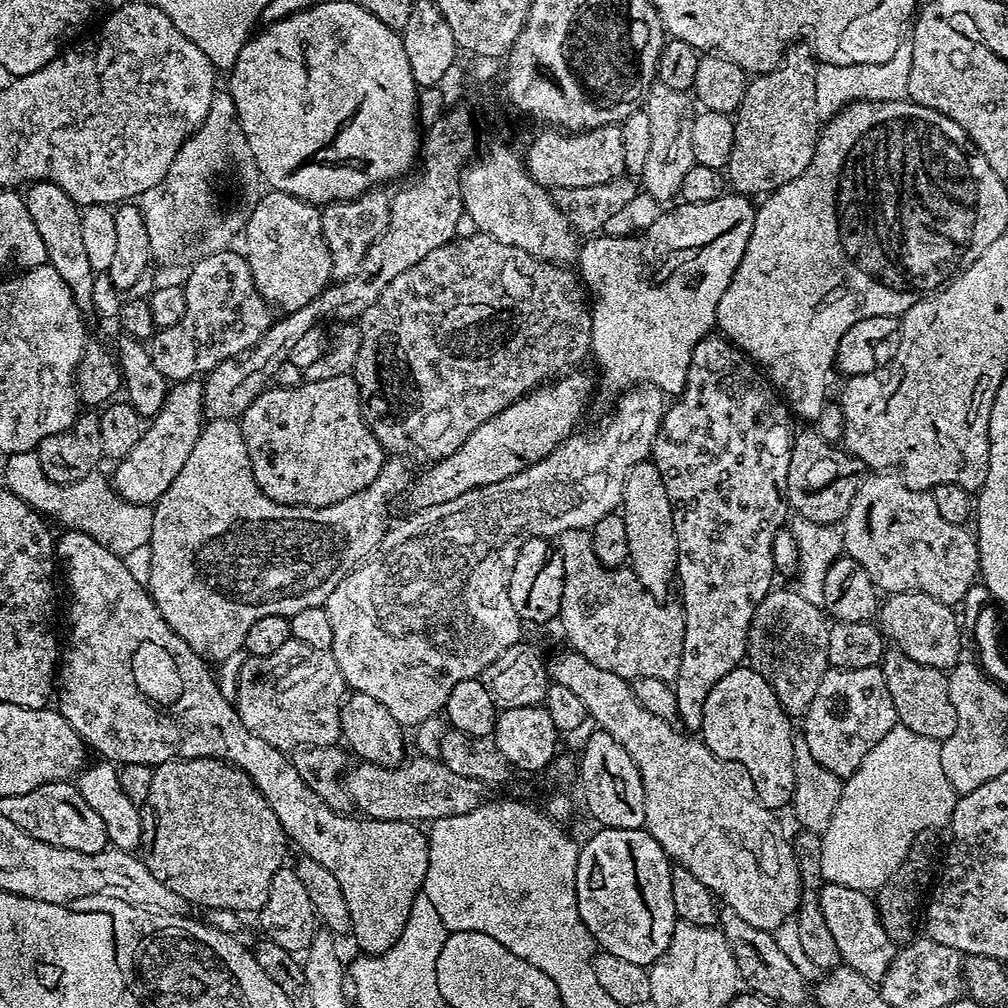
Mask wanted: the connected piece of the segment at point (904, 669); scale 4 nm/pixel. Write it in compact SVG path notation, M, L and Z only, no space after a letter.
M895 650L885 651L882 667L886 690L890 690L890 698L894 701L896 719L903 727L914 730L914 734L922 734L922 738L941 742L954 734L958 714L954 710L954 702L950 702L947 675L941 669L922 666L922 662L914 662L914 658L906 658L906 654Z

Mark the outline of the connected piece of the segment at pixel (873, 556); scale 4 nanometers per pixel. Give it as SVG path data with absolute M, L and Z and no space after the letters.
M876 470L861 480L854 494L854 502L850 502L850 510L843 518L842 533L844 552L854 558L854 562L858 562L866 574L870 574L881 593L921 592L930 594L930 598L940 604L956 606L963 601L966 590L977 583L980 551L975 535L963 524L946 522L934 503L931 491L910 490L910 486L906 486L899 475L891 471Z

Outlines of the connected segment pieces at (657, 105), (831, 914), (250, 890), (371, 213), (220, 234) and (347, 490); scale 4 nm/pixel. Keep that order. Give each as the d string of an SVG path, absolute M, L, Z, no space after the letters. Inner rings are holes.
M653 83L646 93L646 110L650 114L650 151L646 166L642 166L638 177L643 191L659 202L675 201L680 195L680 187L686 179L694 158L694 100L689 93L670 90L670 86Z
M825 883L823 887L824 889L818 892L818 899L824 930L839 959L863 978L873 982L883 980L890 962L896 957L898 945L886 934L875 899L869 893L859 892L850 886Z
M214 756L167 760L155 765L150 795L140 808L140 817L142 859L150 874L170 886L174 894L186 898L189 905L196 907L197 904L201 910L225 908L237 914L259 913L266 894L270 894L274 874L285 867L284 855L290 849L290 841L282 822L278 822L278 814L270 810L266 798L242 769Z
M379 187L355 196L352 200L335 200L333 204L323 205L320 213L322 222L322 238L326 238L326 246L332 263L332 280L345 280L358 274L358 266L362 266L362 258L366 258L366 250L374 246L374 242L386 230L390 222L389 193Z
M218 90L203 126L184 140L162 181L144 191L139 199L138 207L149 235L151 259L174 266L189 263L196 255L233 252L247 256L246 226L254 206L258 206L269 190L266 176L258 169L250 144L241 132L232 96L226 90ZM225 169L242 182L243 198L242 210L228 217L226 224L218 222L218 204L208 184Z
M345 374L321 380L304 380L289 388L265 388L239 417L242 438L250 454L250 466L256 485L279 504L293 504L299 508L325 508L366 490L376 481L386 459L383 446L364 421L360 403L360 388L355 376Z

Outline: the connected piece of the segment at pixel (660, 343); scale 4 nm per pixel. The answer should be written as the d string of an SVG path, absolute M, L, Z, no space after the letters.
M725 194L714 198L714 202L705 204L677 203L669 210L661 211L657 220L644 231L631 236L607 236L596 234L585 239L578 248L578 276L583 287L590 293L590 311L592 313L592 351L591 359L596 359L600 367L600 384L612 395L619 397L629 388L637 386L651 386L659 388L661 392L669 397L675 398L684 389L686 374L690 370L690 354L694 354L694 346L702 342L702 338L709 335L716 328L716 315L718 314L718 301L726 286L734 278L734 270L738 270L738 262L742 262L742 254L746 254L746 242L750 242L750 230L754 230L754 218L756 217L757 205L749 197L739 194Z

